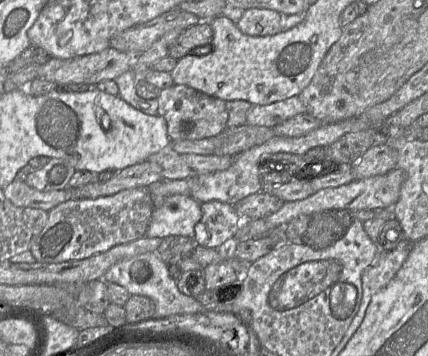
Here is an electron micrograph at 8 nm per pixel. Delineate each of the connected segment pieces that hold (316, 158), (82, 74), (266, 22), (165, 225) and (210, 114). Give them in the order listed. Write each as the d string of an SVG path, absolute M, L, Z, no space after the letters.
M318 146L304 154L271 154L260 163L263 186L281 185L294 177L311 180L338 170L340 164L329 156L329 146Z
M109 47L70 59L50 58L41 66L38 76L59 84L96 85L103 80L114 80L132 69L135 57Z
M250 8L243 12L237 21L240 31L249 36L269 36L283 30L281 26L282 14L264 8Z
M190 195L166 197L160 207L154 209L145 236L165 238L179 235L194 238L195 225L202 217L200 205Z
M174 84L160 90L157 101L158 115L165 119L167 133L171 141L200 140L215 137L227 128L226 102L191 87Z

